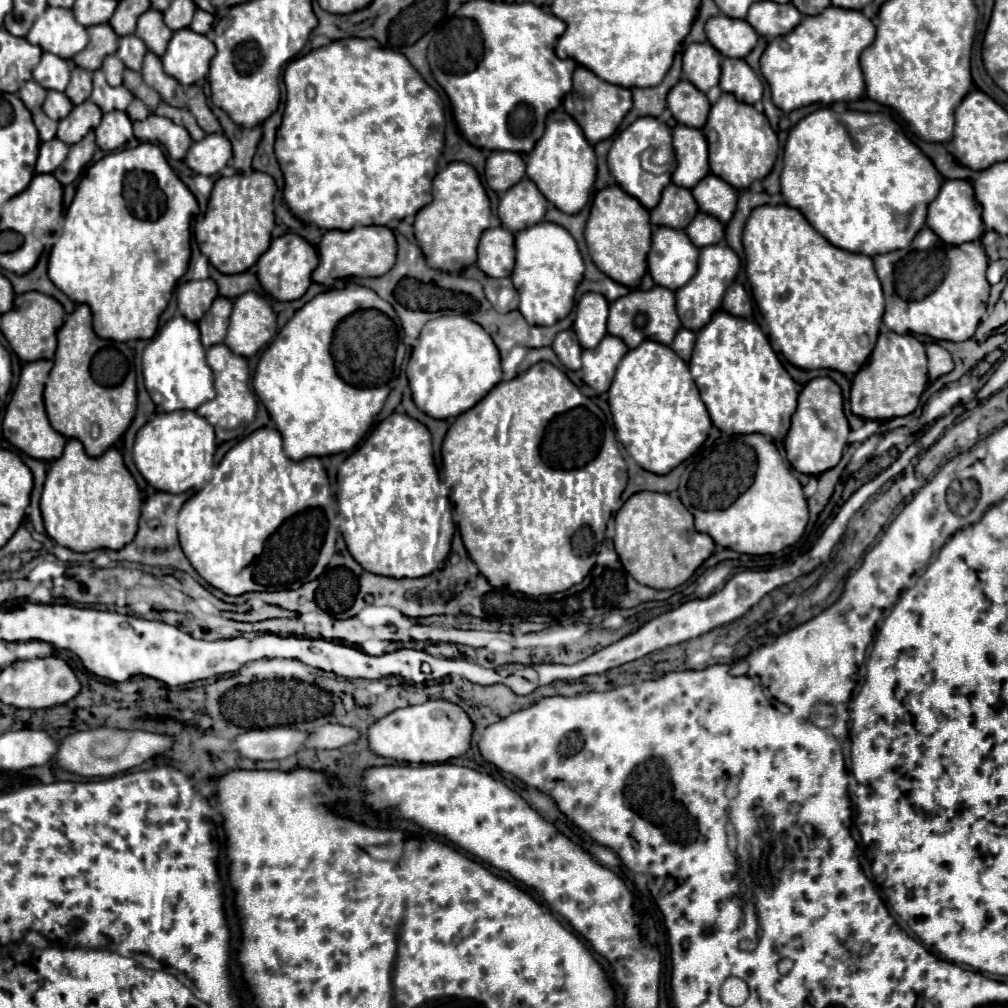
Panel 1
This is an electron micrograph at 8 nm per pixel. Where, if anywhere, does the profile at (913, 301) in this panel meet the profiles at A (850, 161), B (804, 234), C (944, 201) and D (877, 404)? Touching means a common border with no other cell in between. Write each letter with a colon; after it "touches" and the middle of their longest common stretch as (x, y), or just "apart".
A: touches (901, 248)
B: touches (882, 290)
C: touches (945, 242)
D: touches (900, 333)

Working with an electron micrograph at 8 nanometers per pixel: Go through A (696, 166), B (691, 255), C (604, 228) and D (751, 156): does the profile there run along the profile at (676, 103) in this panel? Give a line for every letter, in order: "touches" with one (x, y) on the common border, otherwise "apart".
A: touches (689, 126)
B: apart
C: apart
D: touches (708, 115)

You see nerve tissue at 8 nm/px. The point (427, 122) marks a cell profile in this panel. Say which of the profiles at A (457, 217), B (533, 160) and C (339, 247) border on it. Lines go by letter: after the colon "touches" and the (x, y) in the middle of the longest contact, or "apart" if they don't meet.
A: touches (431, 192)
B: apart
C: touches (355, 227)

